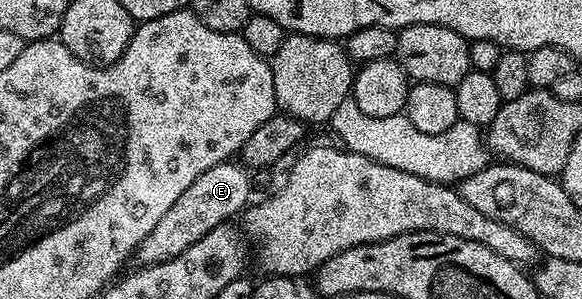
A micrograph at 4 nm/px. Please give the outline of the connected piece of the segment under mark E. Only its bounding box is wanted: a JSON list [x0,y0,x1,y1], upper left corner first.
[137,160,251,266]

